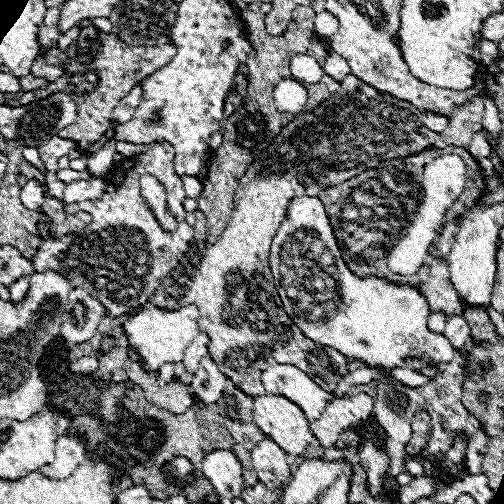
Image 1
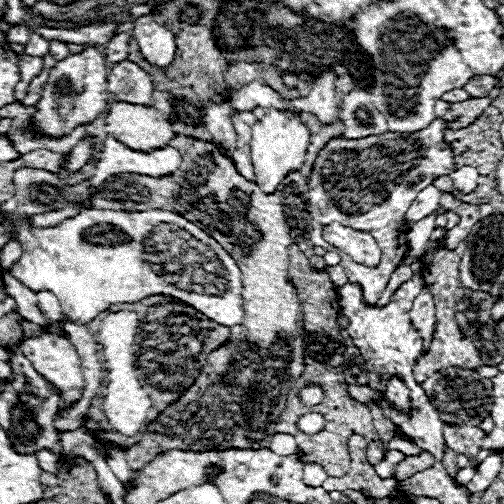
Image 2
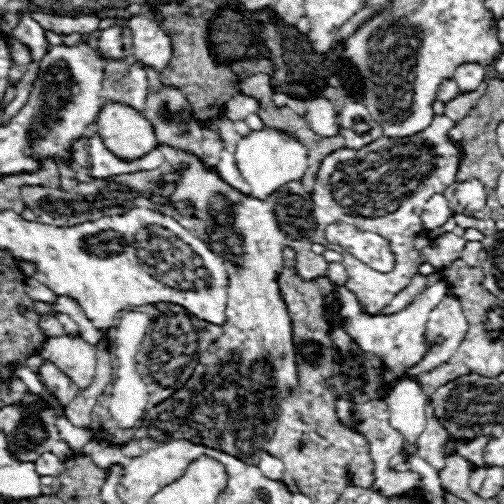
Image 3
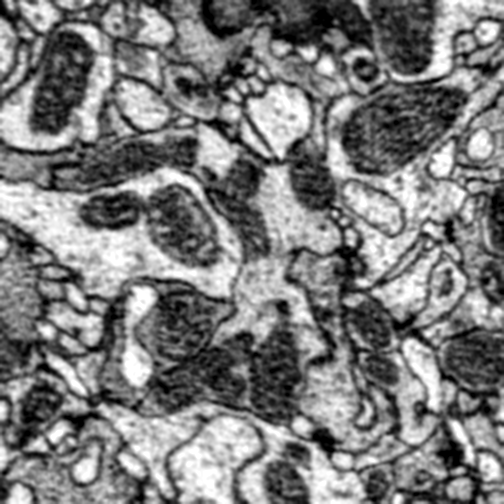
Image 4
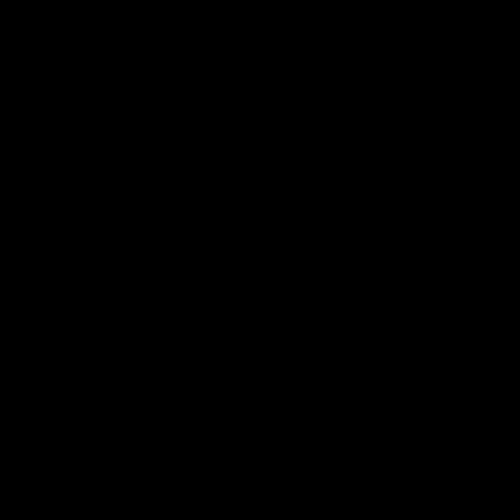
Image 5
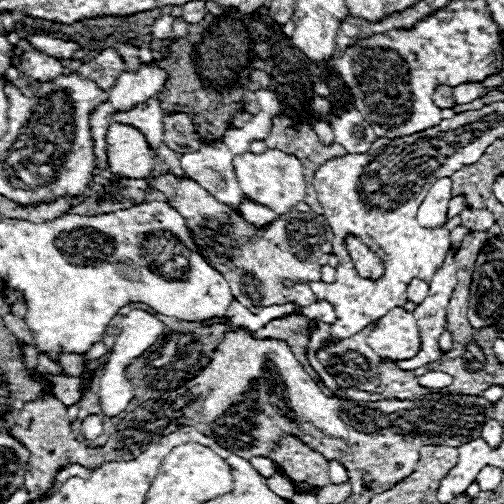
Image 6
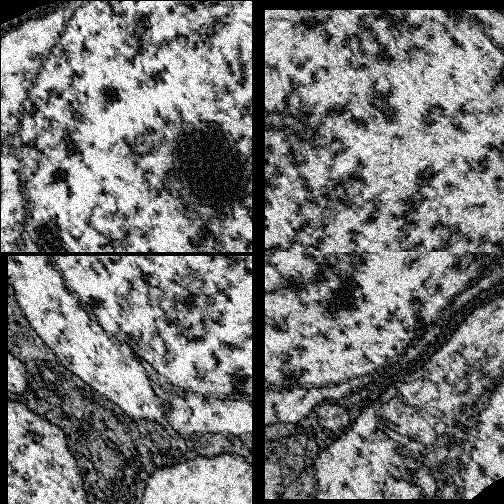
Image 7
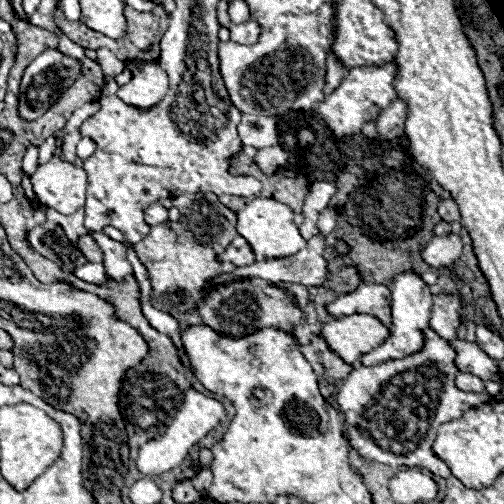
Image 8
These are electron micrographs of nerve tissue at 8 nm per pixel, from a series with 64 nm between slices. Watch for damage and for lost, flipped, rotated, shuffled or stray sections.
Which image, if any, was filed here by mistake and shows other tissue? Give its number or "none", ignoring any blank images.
7

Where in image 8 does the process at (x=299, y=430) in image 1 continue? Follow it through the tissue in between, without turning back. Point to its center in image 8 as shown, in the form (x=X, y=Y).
(x=348, y=337)

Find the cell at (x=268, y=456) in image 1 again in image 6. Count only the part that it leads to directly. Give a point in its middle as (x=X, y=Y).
(x=149, y=118)

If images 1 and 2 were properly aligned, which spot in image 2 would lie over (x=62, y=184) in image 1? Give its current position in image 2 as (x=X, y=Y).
(x=442, y=199)

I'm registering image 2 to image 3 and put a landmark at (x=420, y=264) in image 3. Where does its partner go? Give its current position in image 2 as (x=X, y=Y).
(x=403, y=261)

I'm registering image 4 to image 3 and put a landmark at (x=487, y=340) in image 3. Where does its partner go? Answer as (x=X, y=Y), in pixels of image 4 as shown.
(x=487, y=290)

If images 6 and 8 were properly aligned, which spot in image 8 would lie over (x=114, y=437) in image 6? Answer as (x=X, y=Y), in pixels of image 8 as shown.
(x=117, y=479)

